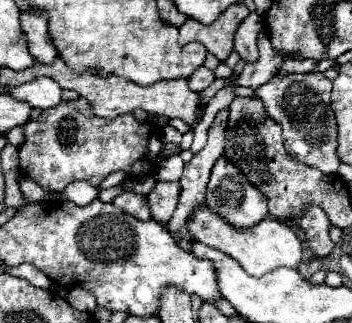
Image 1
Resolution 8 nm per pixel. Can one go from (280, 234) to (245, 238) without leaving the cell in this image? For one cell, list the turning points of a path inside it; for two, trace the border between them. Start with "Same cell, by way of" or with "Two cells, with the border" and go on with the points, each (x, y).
Same cell, by way of (263, 242)

